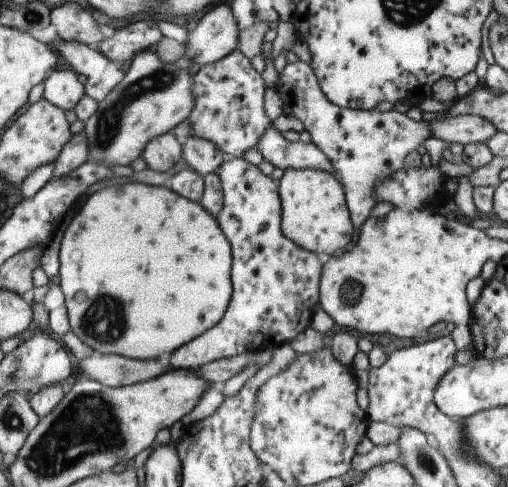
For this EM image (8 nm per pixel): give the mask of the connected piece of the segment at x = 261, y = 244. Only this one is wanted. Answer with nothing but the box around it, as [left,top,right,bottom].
[170,157,323,370]

